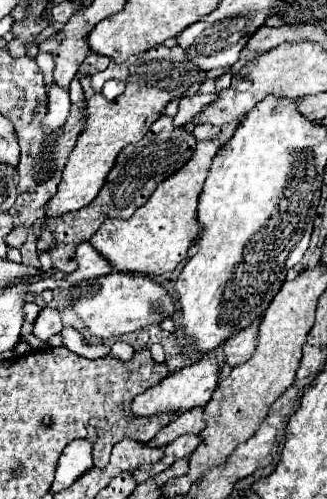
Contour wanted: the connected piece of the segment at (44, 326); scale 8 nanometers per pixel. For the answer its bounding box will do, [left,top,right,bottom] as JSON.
[32,308,62,342]

